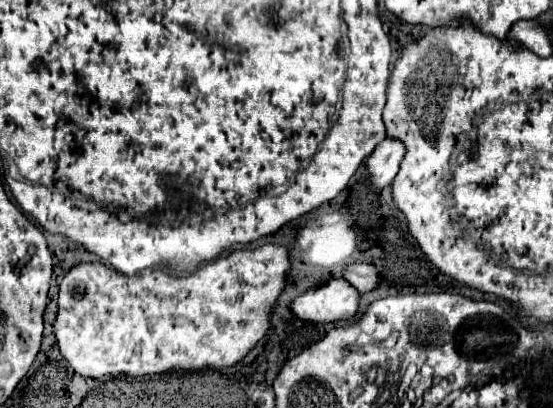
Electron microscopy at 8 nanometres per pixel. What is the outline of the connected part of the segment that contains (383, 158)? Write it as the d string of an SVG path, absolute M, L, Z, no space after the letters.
M384 137L384 141L374 149L374 153L366 159L366 169L376 189L382 189L394 181L398 165L404 159L404 155L406 147L396 137Z

